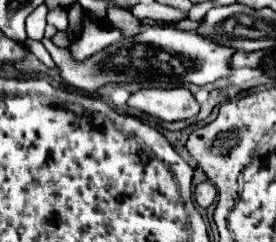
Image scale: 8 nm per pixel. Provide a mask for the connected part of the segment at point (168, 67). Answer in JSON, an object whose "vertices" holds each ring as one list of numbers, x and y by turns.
{"vertices":[[144,26,144,30,140,34,136,34,132,38,122,38,122,40,110,44,108,48,92,54,86,60,76,60,72,56,70,48,58,48,48,38,42,38,42,44,46,46,52,60,56,62,56,68,60,70,60,78,68,86,90,92,90,94,106,84,126,84,126,82,158,82,158,84,172,84,172,86,174,84,208,84,230,72,228,62,230,62,230,56,234,54,232,48,212,44,210,40,206,40,204,36,198,36,194,32,182,32,176,28,160,28,160,26]]}

